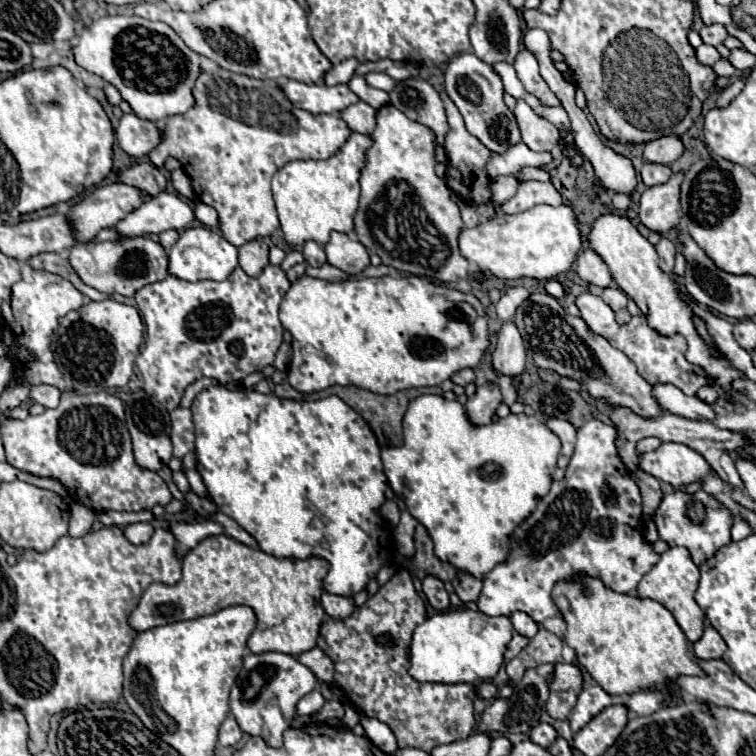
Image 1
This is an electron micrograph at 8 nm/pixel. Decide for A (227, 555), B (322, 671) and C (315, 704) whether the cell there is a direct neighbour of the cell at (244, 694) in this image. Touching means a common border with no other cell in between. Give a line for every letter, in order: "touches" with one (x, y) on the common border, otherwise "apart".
A: touches (273, 651)
B: touches (308, 668)
C: touches (301, 698)

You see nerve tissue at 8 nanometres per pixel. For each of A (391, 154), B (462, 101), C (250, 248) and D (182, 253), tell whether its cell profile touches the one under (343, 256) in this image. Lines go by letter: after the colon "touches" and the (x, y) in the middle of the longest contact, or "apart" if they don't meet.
A: touches (361, 243)
B: apart
C: apart
D: apart

